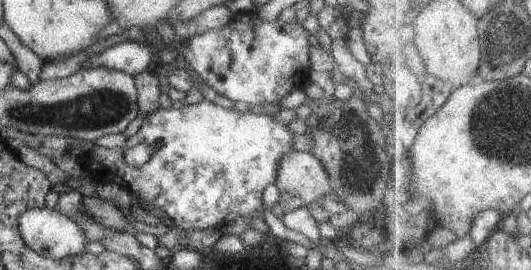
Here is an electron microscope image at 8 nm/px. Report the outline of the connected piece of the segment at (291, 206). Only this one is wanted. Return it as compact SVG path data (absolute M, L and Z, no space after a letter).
M308 151L287 152L280 160L275 176L275 185L280 191L280 200L271 208L271 212L281 217L296 209L307 207L308 204L318 200L322 195L330 193L330 182L324 165Z

